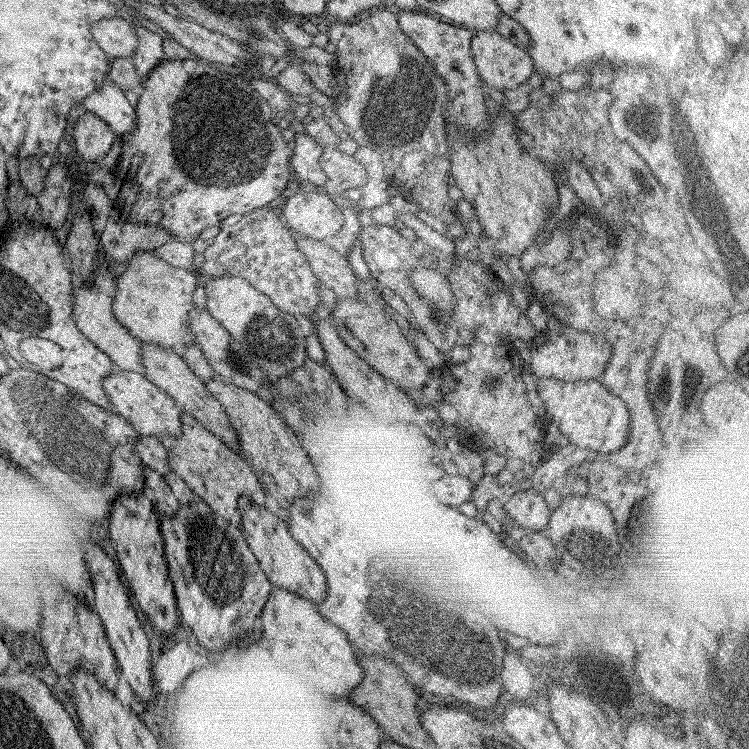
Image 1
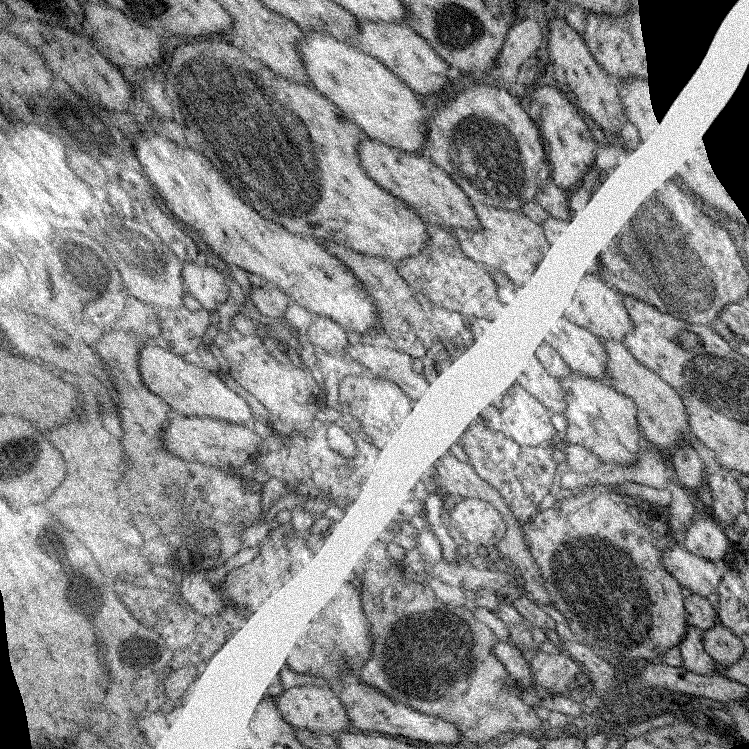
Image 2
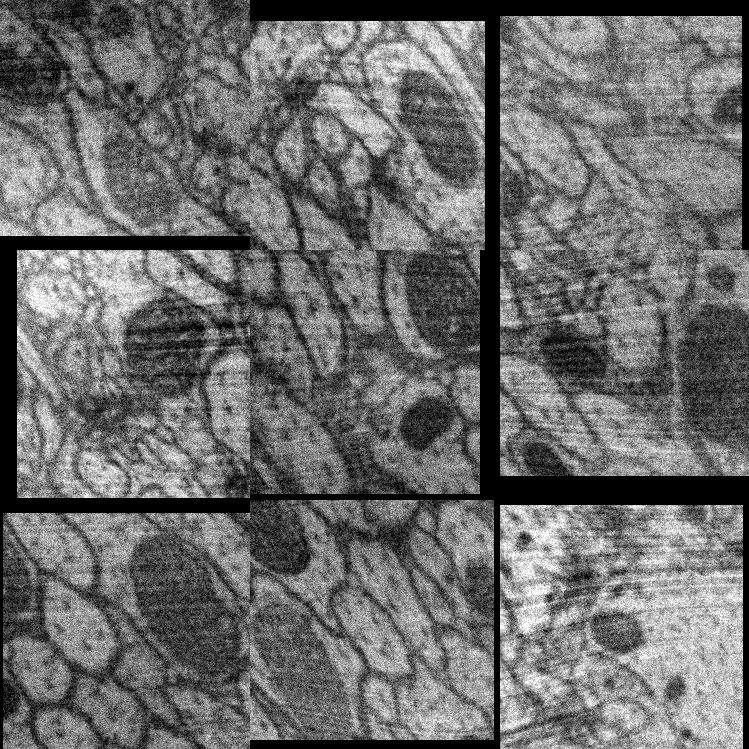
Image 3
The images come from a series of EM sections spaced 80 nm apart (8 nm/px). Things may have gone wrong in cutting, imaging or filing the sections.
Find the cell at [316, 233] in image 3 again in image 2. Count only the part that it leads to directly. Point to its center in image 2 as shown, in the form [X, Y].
[662, 415]

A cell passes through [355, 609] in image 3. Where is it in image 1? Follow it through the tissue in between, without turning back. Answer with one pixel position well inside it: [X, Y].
[150, 411]

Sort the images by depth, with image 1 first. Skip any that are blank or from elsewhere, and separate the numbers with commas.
1, 2, 3

